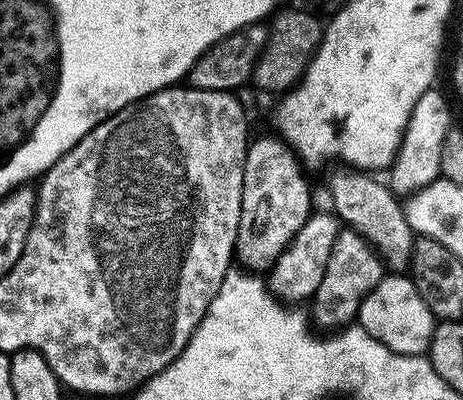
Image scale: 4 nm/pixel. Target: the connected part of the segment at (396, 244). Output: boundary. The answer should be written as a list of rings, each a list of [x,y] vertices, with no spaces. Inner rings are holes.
[[[351,171],[351,172],[348,172],[348,174],[349,174],[348,177],[346,177],[345,174],[339,173],[331,181],[332,187],[335,188],[335,209],[333,208],[334,216],[338,217],[340,222],[342,222],[344,226],[350,227],[354,229],[356,233],[361,234],[363,238],[365,238],[365,240],[367,240],[368,243],[370,243],[372,249],[374,249],[375,252],[378,253],[379,260],[383,262],[384,266],[386,266],[386,268],[390,270],[392,274],[395,274],[395,275],[406,274],[409,269],[409,262],[411,261],[411,253],[414,251],[415,239],[417,234],[414,229],[411,229],[409,227],[409,223],[407,222],[407,215],[406,215],[404,206],[401,204],[400,198],[396,196],[396,194],[392,193],[390,188],[388,188],[388,186],[384,184],[384,182],[382,185],[381,182],[374,181],[374,179],[371,178],[374,176],[364,175],[362,172],[359,172],[359,171]]]

